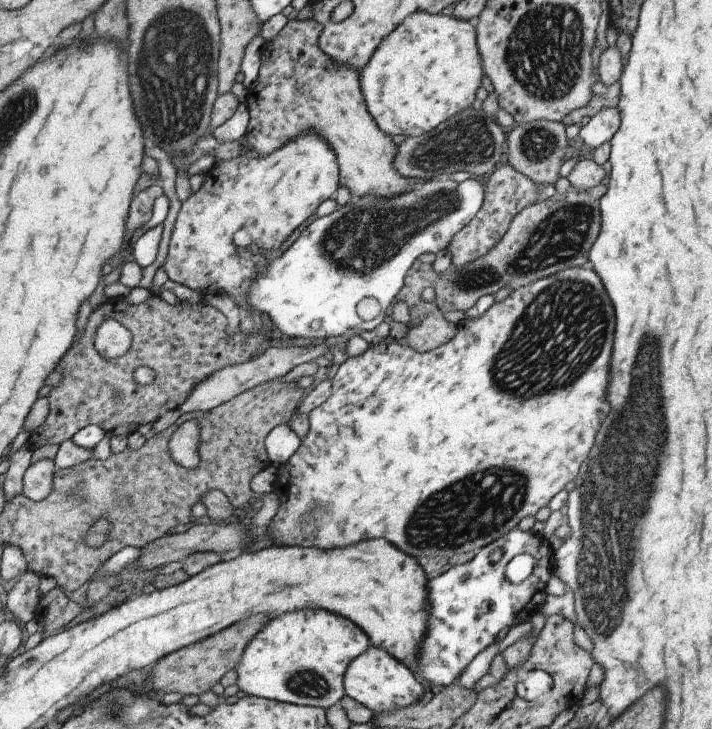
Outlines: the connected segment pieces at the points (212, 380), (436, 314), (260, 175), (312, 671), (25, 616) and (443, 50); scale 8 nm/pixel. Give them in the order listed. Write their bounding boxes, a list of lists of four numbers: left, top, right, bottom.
[[178,343,331,417],[403,301,457,353],[162,133,338,297],[234,610,370,709],[6,571,40,625],[358,12,482,137]]

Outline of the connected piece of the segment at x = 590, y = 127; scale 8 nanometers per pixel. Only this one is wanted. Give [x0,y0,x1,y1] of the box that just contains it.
[578,106,619,153]

